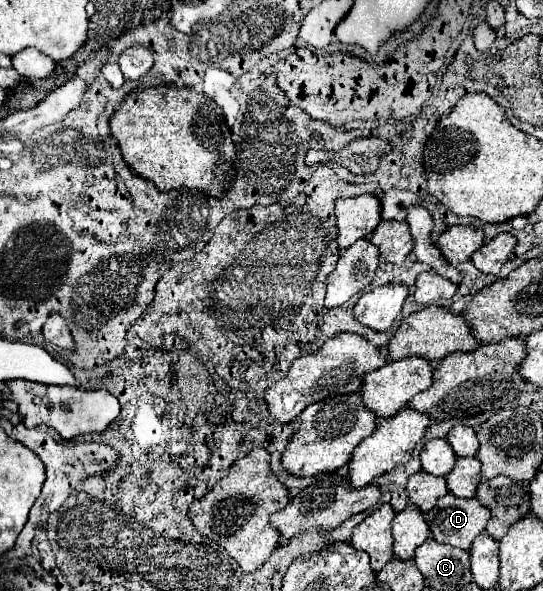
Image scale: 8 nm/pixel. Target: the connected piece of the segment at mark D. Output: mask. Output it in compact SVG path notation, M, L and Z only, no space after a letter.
M446 493L438 499L436 507L426 513L432 537L438 543L450 543L452 547L470 549L474 539L486 529L490 509L484 507L476 497L464 499Z

